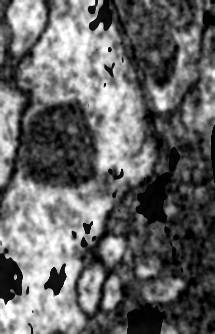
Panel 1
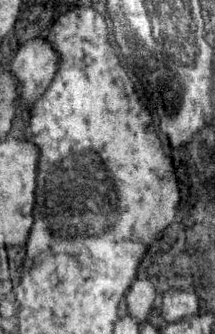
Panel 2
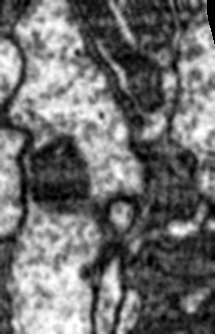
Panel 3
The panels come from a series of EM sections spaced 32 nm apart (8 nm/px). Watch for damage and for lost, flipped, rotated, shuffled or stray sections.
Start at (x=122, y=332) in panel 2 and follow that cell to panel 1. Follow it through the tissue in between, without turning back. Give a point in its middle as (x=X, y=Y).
(x=90, y=286)

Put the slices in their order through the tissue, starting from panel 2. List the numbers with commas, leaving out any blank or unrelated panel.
2, 1, 3

